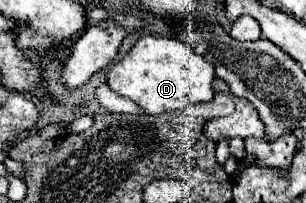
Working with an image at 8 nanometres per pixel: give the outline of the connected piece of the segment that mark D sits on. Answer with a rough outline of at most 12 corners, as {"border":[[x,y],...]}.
{"border":[[140,38],[106,80],[148,116],[214,98],[188,44]]}

